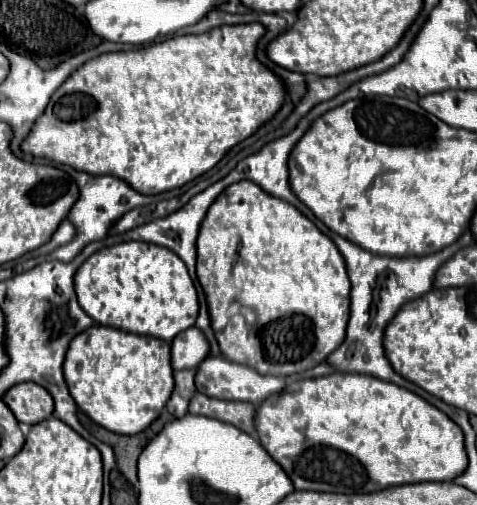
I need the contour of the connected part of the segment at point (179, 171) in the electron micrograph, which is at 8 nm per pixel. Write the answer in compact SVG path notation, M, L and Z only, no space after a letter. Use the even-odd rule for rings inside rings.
M249 23L249 25L223 25L215 27L209 33L203 35L181 35L167 39L163 43L137 49L137 51L119 51L119 53L105 53L101 57L95 57L81 65L55 93L53 99L49 101L49 107L45 109L45 115L35 123L33 133L29 133L29 139L25 139L23 151L35 155L35 157L45 157L57 163L71 165L73 169L79 171L89 171L91 175L113 175L119 179L125 179L135 191L141 191L143 195L157 195L163 191L171 191L175 187L181 187L195 177L203 175L211 167L215 167L225 153L235 147L237 143L245 141L251 137L259 127L263 127L269 119L275 117L275 113L285 105L287 99L287 87L281 77L277 77L271 69L267 69L263 63L257 59L257 43L265 35L265 27L261 23Z

